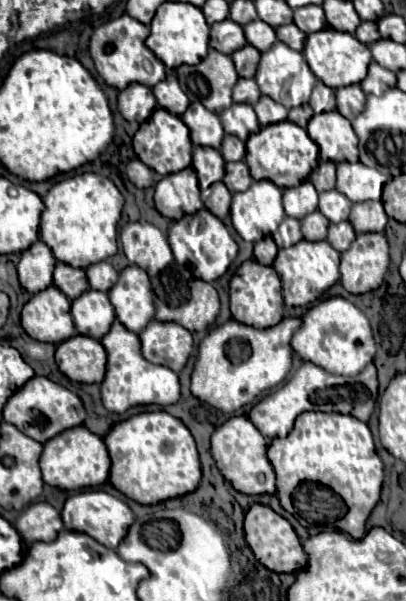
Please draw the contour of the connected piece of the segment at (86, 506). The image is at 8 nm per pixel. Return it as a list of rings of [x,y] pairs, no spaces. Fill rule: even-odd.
[[[82,491],[82,493],[76,493],[66,499],[64,509],[62,509],[62,521],[64,521],[66,529],[86,533],[86,535],[94,537],[98,543],[102,543],[104,547],[116,549],[118,543],[128,533],[128,527],[134,523],[134,515],[124,501],[112,497],[104,491]]]

